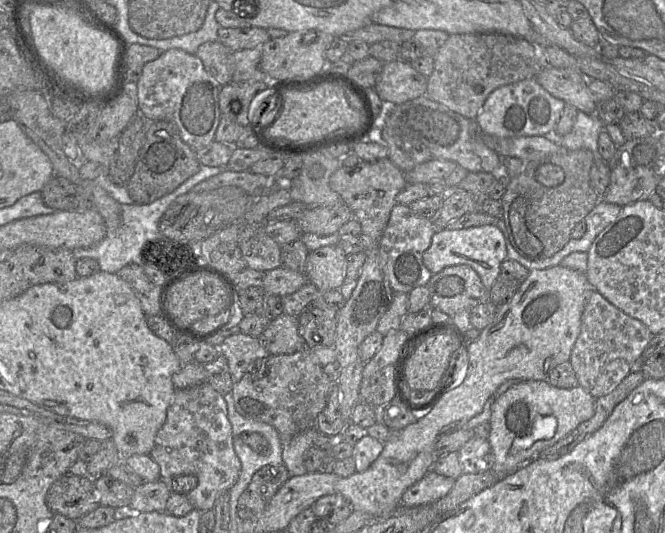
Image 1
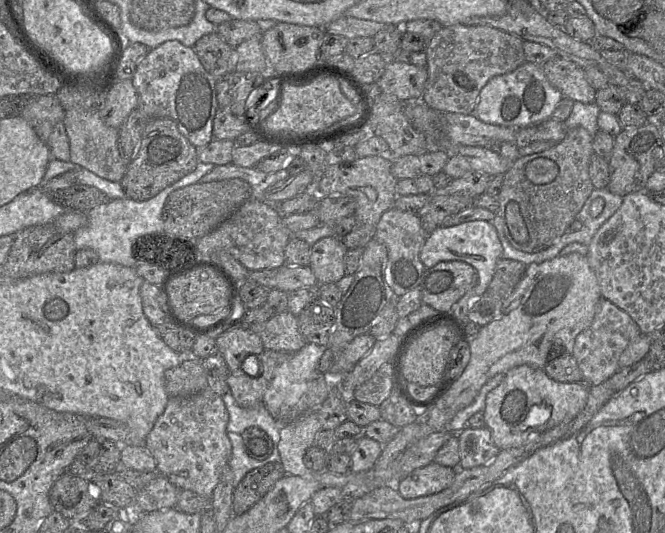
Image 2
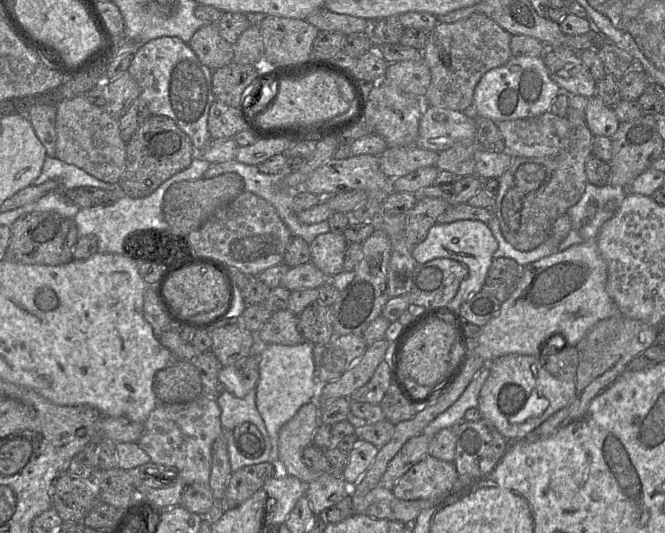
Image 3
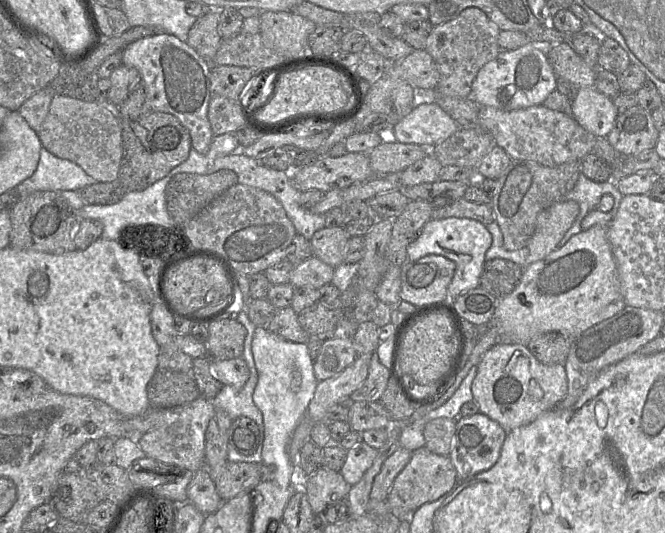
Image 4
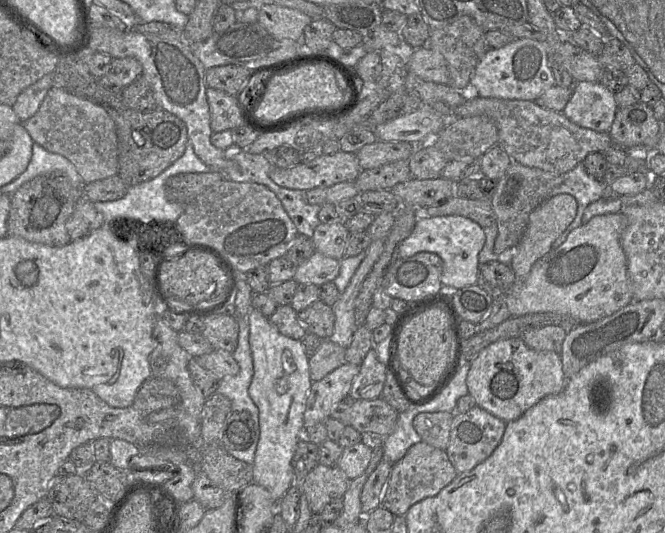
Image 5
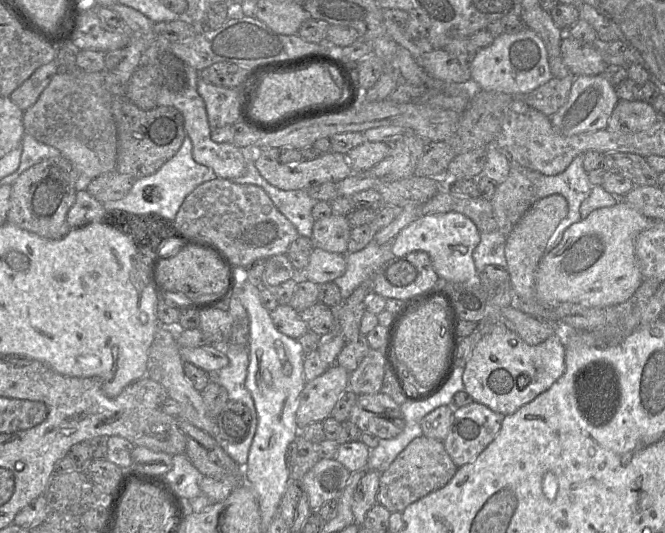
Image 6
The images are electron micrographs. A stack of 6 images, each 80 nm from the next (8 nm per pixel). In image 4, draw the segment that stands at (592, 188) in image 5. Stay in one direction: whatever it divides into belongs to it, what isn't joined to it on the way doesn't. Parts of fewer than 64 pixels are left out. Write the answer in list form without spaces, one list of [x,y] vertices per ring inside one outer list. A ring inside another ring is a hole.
[[[581,172],[575,187],[564,196],[564,200],[574,200],[579,204],[579,214],[571,228],[558,243],[558,248],[564,246],[572,236],[582,231],[581,224],[583,219],[589,212],[598,209],[604,195],[613,196],[615,201],[622,201],[623,199],[623,195],[617,188],[616,182],[612,180],[595,182]]]

